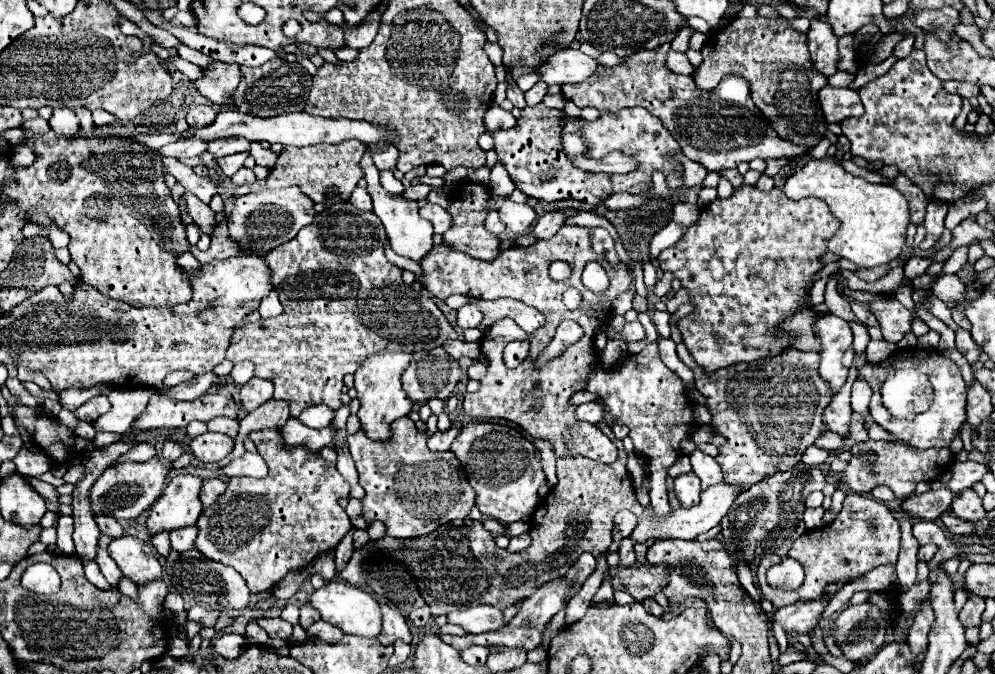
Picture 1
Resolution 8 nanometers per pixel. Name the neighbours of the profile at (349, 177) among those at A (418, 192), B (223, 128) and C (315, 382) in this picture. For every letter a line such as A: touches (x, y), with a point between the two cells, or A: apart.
A: apart
B: touches (328, 143)
C: touches (337, 203)

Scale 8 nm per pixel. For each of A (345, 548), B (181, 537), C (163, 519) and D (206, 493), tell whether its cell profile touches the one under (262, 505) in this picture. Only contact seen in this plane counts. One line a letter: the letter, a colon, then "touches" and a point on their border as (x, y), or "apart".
A: touches (343, 537)
B: touches (195, 536)
C: touches (199, 516)
D: touches (219, 496)

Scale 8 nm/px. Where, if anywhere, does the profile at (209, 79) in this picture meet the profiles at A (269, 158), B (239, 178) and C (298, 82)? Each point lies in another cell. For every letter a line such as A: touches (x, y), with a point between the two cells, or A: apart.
A: apart
B: apart
C: touches (236, 87)

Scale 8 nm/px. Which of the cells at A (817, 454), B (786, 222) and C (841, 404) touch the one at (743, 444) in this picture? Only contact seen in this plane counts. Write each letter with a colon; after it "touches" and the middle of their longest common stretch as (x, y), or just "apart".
A: touches (803, 454)
B: touches (729, 366)
C: touches (825, 410)

